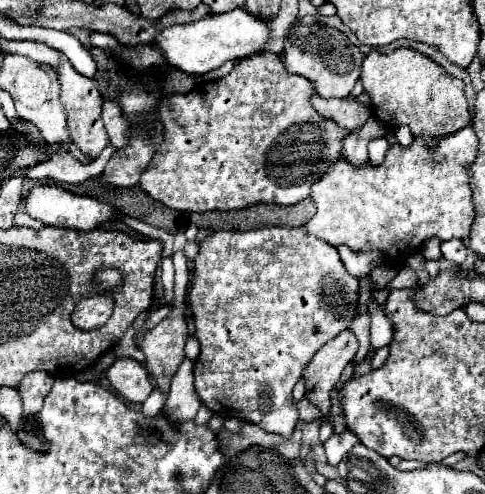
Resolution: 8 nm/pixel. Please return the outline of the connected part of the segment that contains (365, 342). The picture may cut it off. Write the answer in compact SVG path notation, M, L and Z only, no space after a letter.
M368 311L360 313L360 315L356 317L356 321L352 321L350 331L356 335L356 339L358 339L358 343L360 343L360 349L358 349L356 357L354 357L354 365L358 365L358 363L364 361L364 357L366 357L368 351L370 351L370 317L368 317Z

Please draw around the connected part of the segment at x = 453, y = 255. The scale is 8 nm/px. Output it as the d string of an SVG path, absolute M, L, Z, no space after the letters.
M450 239L442 243L442 257L452 261L454 265L462 265L468 255L468 247L462 239Z

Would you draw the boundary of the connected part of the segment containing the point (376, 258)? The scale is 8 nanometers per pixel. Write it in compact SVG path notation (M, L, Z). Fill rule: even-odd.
M340 247L340 257L348 273L354 277L364 277L374 267L384 265L384 253L356 253L348 247Z

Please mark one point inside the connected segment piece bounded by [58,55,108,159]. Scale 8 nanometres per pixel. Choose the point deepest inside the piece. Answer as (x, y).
(81, 97)

